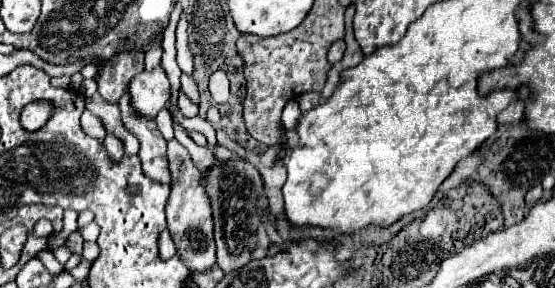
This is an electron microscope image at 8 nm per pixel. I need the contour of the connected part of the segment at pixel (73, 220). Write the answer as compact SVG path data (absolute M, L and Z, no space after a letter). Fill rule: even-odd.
M65 211L65 217L63 217L63 223L65 223L65 227L63 227L63 237L59 237L59 241L55 241L55 245L59 247L61 243L65 243L65 239L73 233L73 231L77 231L77 217L79 217L79 213L77 211Z

